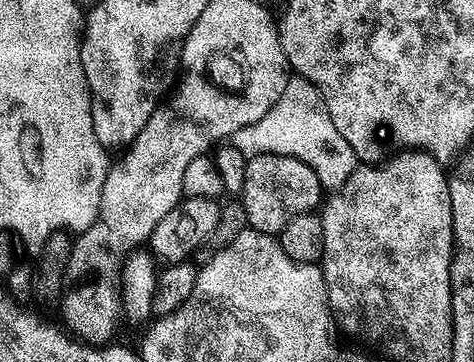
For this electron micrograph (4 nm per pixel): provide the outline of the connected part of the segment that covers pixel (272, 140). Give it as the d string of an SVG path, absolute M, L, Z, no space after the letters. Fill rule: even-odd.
M290 77L280 99L268 109L264 117L255 124L244 125L232 136L236 149L247 157L251 155L283 155L304 161L316 173L323 189L337 189L348 181L348 177L359 166L352 145L340 137L332 117L326 111L321 93L307 79Z

